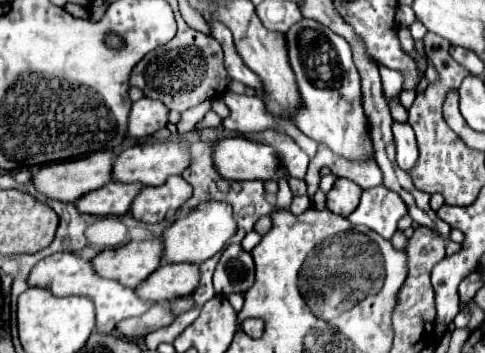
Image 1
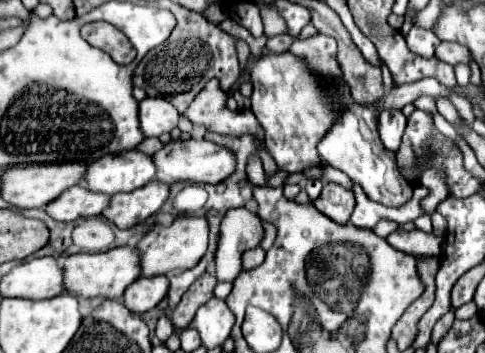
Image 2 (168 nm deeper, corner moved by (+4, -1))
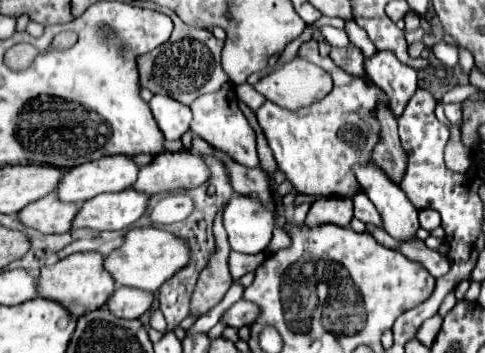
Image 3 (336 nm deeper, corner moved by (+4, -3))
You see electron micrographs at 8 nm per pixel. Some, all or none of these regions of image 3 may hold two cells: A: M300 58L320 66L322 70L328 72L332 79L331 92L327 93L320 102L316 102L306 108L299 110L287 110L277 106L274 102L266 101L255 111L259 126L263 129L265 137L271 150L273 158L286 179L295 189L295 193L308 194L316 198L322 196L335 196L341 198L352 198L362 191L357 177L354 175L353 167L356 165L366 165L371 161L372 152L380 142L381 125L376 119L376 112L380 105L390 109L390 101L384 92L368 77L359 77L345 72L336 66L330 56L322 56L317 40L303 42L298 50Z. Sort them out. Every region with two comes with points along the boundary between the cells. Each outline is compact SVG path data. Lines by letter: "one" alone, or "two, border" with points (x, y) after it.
A: one

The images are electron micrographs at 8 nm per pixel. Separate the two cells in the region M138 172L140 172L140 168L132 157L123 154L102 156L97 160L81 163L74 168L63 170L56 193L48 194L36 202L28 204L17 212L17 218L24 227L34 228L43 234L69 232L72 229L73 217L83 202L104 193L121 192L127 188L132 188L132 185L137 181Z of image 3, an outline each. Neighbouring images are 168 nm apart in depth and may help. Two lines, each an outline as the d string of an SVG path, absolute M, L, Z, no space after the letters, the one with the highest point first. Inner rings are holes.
M123 154L102 156L97 160L63 170L62 179L56 188L56 193L61 202L81 205L86 200L93 199L94 196L132 188L132 185L137 181L138 172L140 172L140 168L132 157Z
M57 193L43 196L17 212L19 222L26 228L34 228L43 234L63 234L72 229L78 204L61 202Z

